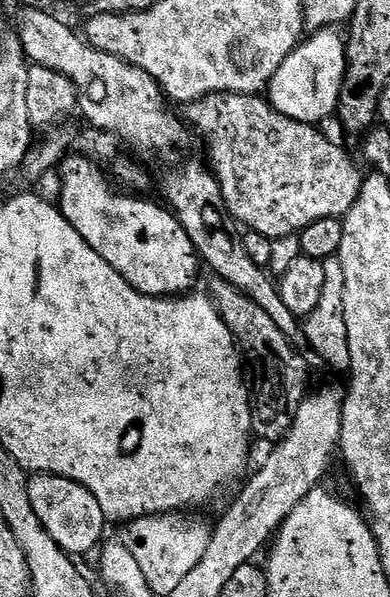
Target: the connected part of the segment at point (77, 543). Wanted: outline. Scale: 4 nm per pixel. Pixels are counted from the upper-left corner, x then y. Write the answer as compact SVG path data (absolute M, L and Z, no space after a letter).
M37 473L28 480L31 509L35 509L35 517L43 521L47 533L55 537L55 541L70 557L85 555L93 546L102 542L101 534L107 528L107 520L99 501L86 487L70 479L58 475Z

